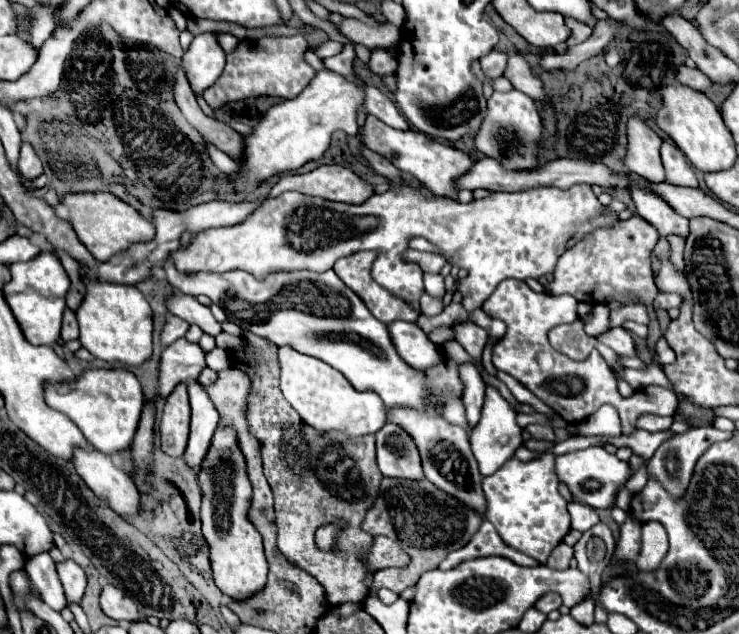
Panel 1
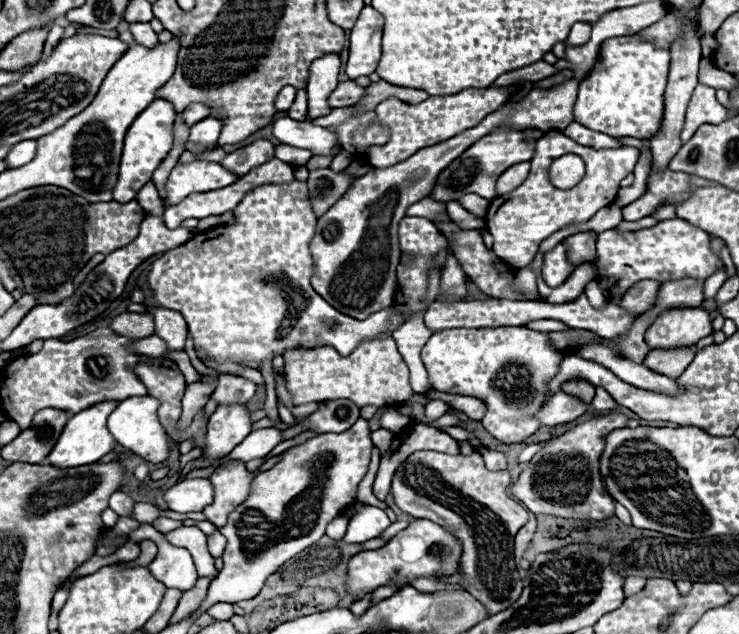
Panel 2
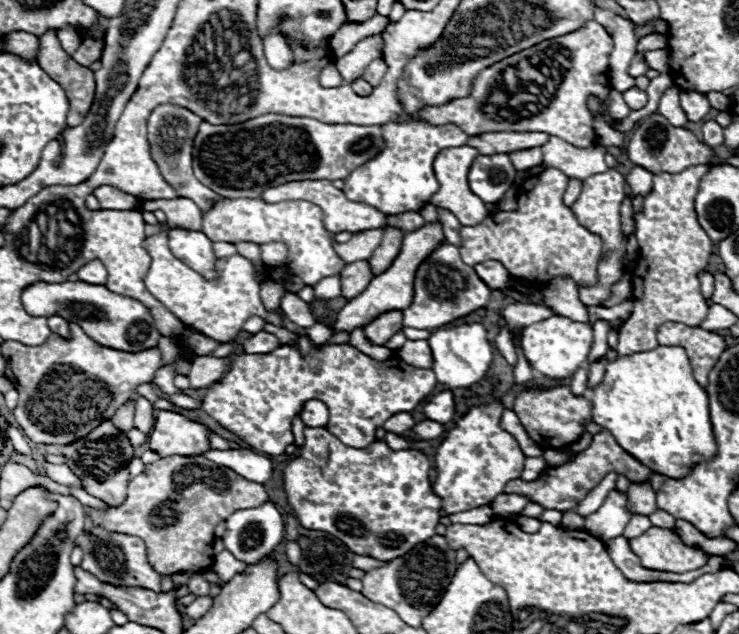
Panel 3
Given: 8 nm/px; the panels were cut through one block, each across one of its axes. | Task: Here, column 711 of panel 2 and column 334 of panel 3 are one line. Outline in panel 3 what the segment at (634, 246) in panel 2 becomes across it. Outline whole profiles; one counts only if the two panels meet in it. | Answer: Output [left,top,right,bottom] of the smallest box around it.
[202,198,346,286]

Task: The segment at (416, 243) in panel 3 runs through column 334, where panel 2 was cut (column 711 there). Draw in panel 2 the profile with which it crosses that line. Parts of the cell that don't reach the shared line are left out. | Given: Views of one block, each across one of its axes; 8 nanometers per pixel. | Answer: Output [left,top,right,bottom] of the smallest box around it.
[646,308,712,348]

